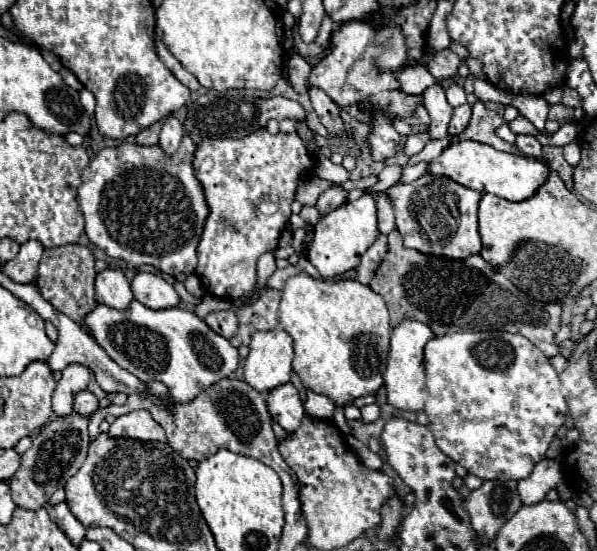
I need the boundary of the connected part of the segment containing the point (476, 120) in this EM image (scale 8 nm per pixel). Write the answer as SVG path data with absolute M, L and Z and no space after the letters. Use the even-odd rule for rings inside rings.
M477 101L477 103L473 105L473 115L471 115L469 125L465 127L465 131L461 131L459 135L455 135L455 137L451 139L451 145L453 145L453 143L459 143L459 141L463 141L463 139L471 139L471 141L487 143L487 145L491 145L491 147L495 147L495 149L499 149L499 151L523 155L523 153L515 151L513 145L509 145L507 141L503 141L503 139L499 139L499 137L495 135L495 129L497 129L499 125L503 125L501 115L499 115L497 111L487 109L481 101Z

